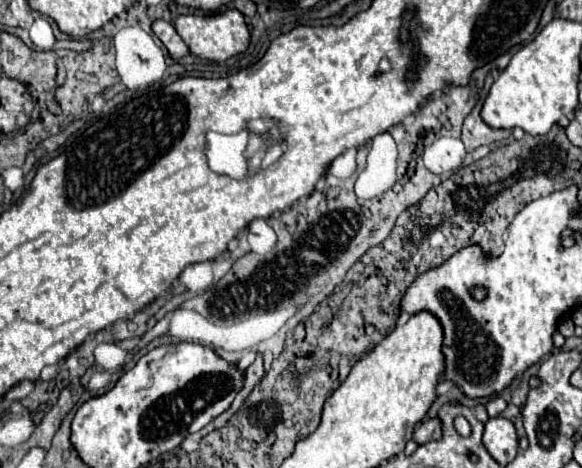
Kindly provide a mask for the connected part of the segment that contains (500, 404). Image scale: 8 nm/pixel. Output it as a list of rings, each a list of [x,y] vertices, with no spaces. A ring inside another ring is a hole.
[[[497,396],[497,398],[491,398],[489,402],[487,402],[487,406],[485,406],[485,410],[487,410],[487,414],[493,418],[493,416],[497,416],[497,414],[501,414],[503,410],[505,410],[505,400],[501,398],[501,396]]]

